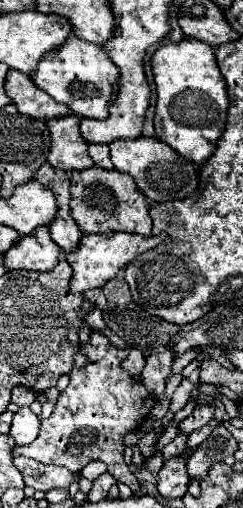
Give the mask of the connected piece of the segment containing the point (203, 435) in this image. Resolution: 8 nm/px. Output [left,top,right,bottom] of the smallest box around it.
[188,419,218,447]

